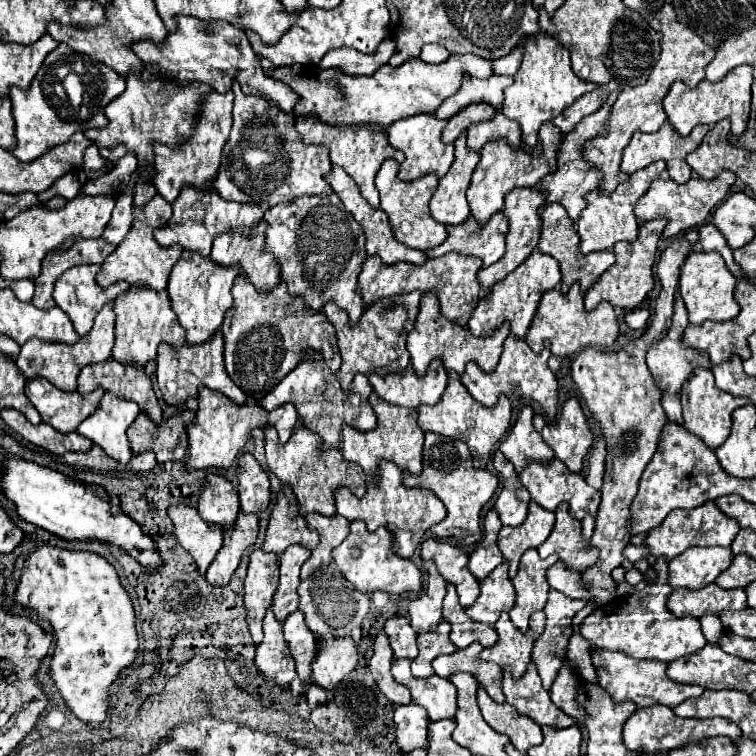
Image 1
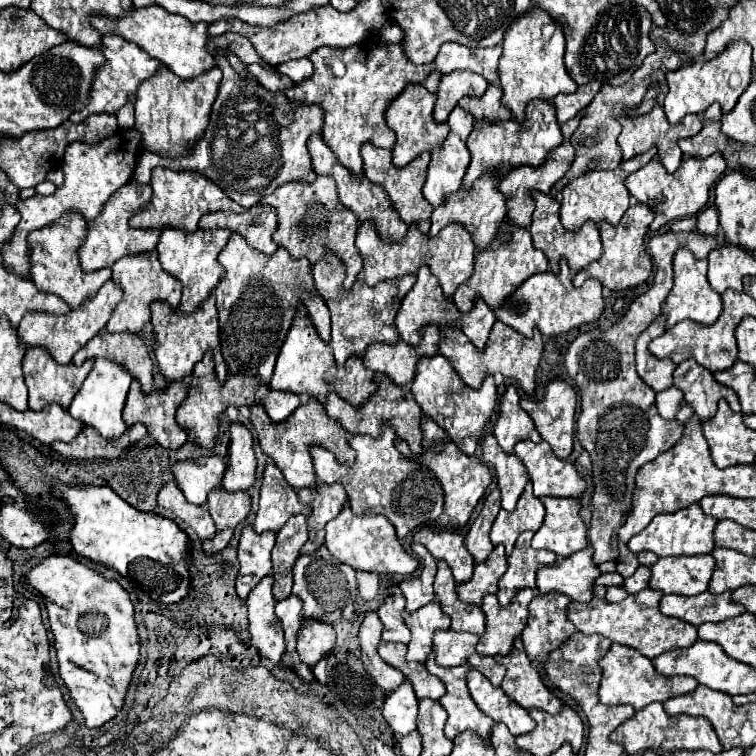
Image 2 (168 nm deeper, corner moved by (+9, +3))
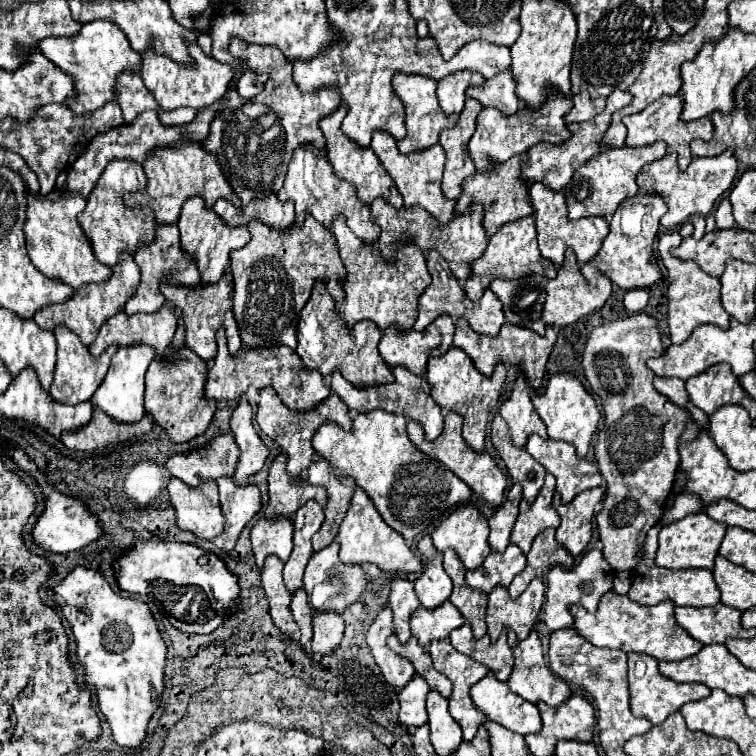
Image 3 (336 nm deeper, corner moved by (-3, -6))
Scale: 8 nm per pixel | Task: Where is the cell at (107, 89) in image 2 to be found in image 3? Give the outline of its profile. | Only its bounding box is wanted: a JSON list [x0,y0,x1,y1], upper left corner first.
[40,20,142,114]

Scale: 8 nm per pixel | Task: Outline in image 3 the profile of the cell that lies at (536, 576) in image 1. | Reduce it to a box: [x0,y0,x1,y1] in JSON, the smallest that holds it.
[508,528,566,600]

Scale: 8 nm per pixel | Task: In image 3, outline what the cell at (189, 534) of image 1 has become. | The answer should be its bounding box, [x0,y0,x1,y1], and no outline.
[168,478,224,540]

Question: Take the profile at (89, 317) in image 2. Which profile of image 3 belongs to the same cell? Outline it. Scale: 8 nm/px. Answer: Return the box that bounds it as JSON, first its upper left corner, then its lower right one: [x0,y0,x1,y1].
[34,252,140,346]

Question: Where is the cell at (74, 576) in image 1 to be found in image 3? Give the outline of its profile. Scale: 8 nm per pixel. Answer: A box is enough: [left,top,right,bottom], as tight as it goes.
[54,568,166,748]

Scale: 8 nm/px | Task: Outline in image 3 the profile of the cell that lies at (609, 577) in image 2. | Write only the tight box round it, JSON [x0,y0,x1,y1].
[570,592,702,662]

